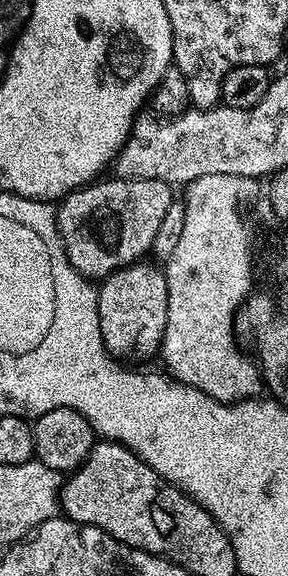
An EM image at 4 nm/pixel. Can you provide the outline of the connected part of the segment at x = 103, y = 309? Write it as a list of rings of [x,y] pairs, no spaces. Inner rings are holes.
[[[149,261],[132,262],[100,283],[97,307],[101,339],[110,355],[134,354],[137,358],[149,358],[161,349],[161,337],[167,324],[167,280],[164,269],[156,261]]]

